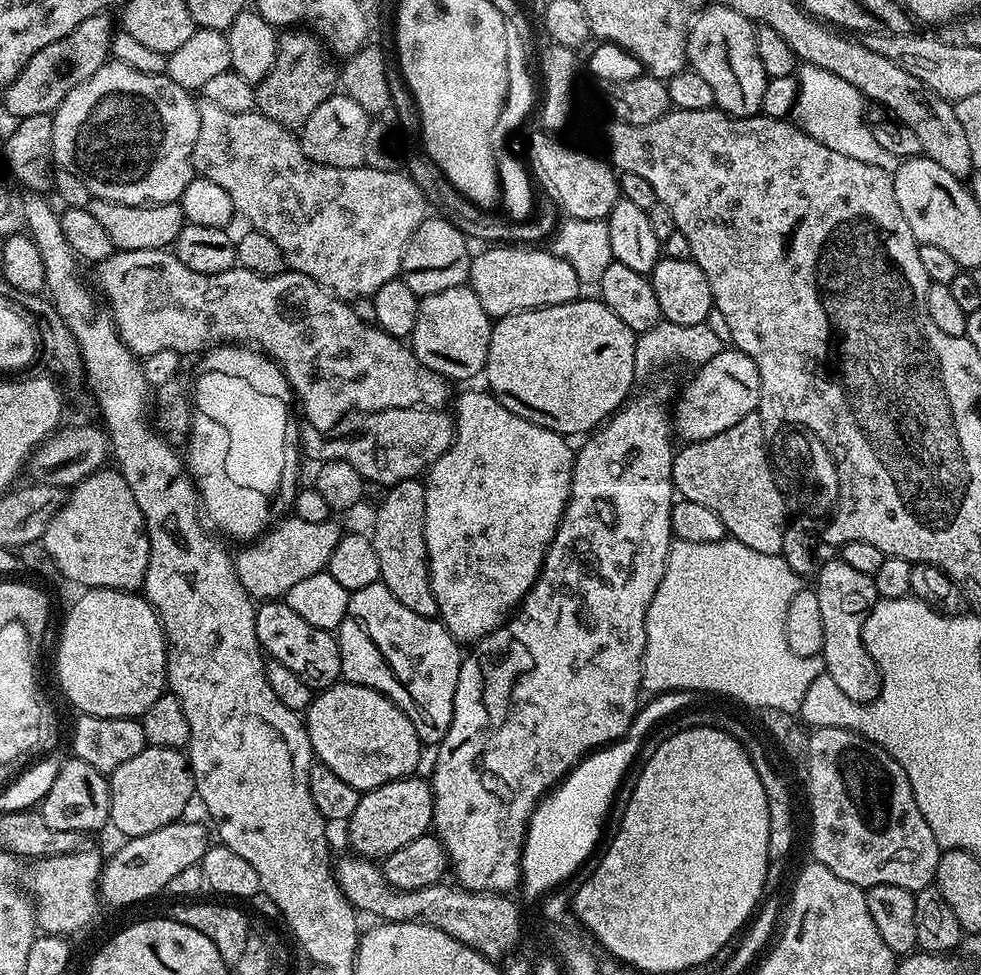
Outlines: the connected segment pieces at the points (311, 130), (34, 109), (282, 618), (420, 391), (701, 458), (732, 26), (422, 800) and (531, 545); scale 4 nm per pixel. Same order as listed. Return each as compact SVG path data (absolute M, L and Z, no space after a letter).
M333 94L306 118L306 122L299 129L298 139L306 158L319 164L329 164L335 168L360 166L368 159L370 139L368 140L368 123L370 117L354 98L343 94Z
M107 11L94 14L86 18L86 22L78 22L66 38L58 42L50 42L50 46L42 46L38 54L26 62L26 66L18 74L14 82L2 93L4 108L15 118L42 114L43 116L55 113L56 107L64 101L66 94L74 90L86 78L90 78L103 64L109 63L112 51L114 27Z
M270 600L257 607L256 637L261 649L271 659L282 662L286 670L298 674L298 678L302 678L302 682L306 682L314 690L328 688L341 679L339 639L332 632L310 626L306 618L301 618L294 614L294 610L290 610L287 602Z
M163 248L113 251L110 258L95 265L94 272L95 287L102 293L112 319L120 329L122 342L137 357L158 354L158 350L203 354L213 346L233 342L241 346L255 346L279 364L284 377L292 385L295 399L299 401L299 411L300 408L304 411L303 419L322 434L331 433L331 428L347 412L371 414L391 408L444 410L449 407L450 382L446 377L430 370L430 366L422 366L404 340L396 340L359 319L351 303L339 300L318 286L314 278L301 272L285 270L282 274L259 276L237 266L222 274L198 274L178 259L175 251Z
M759 411L751 412L742 422L734 422L734 426L722 430L722 434L714 434L714 438L685 443L684 449L681 452L679 449L672 457L672 486L683 499L714 510L714 514L722 518L724 531L731 539L742 542L742 546L750 546L750 550L758 550L758 554L779 556L784 532L790 523L790 511L769 464L769 445L760 415Z
M722 2L705 7L693 19L688 29L688 58L691 71L702 74L706 86L710 86L712 99L719 111L733 118L755 116L763 106L763 92L770 77L762 70L758 58L756 28L751 20L730 10Z
M419 775L405 776L403 780L386 782L374 790L363 793L358 802L358 810L346 822L348 828L348 844L353 853L365 858L383 858L394 854L398 846L406 846L406 842L414 842L414 838L425 835L432 828L432 811L434 798L432 786L427 779L419 780Z
M491 391L484 392L464 392L460 397L455 397L454 423L456 426L456 437L452 443L452 448L438 458L426 473L426 554L428 555L428 573L430 574L430 586L434 590L434 602L438 602L438 619L441 624L445 624L450 630L450 634L455 640L461 642L475 642L488 636L496 628L504 627L504 621L509 619L517 611L518 605L529 590L534 586L534 582L540 576L540 567L544 564L544 559L548 553L552 539L556 537L556 531L564 518L564 508L568 505L568 495L572 489L572 462L574 459L574 448L571 448L569 441L560 433L554 430L546 430L526 418L518 418L502 402L498 402Z

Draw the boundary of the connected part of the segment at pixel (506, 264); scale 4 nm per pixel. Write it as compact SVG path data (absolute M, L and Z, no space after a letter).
M488 246L472 257L467 287L478 294L489 318L509 316L531 308L562 306L581 299L582 283L570 262L544 246Z

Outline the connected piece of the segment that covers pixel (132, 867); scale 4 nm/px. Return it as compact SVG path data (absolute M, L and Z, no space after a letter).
M181 818L162 826L162 830L125 839L124 845L109 860L107 857L101 869L98 892L103 903L105 900L108 904L136 904L148 900L163 893L170 878L182 874L182 870L197 867L210 847L210 840L202 825L188 819Z

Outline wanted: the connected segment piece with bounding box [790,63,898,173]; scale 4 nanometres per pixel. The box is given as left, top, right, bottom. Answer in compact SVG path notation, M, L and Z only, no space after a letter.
M801 63L795 77L797 96L790 116L796 127L810 138L822 142L822 146L830 146L834 154L846 154L846 158L858 158L858 162L895 173L897 158L882 150L880 143L874 139L872 124L864 121L866 101L858 89L843 78L838 78L838 74L830 74L830 70L822 70L813 64Z

